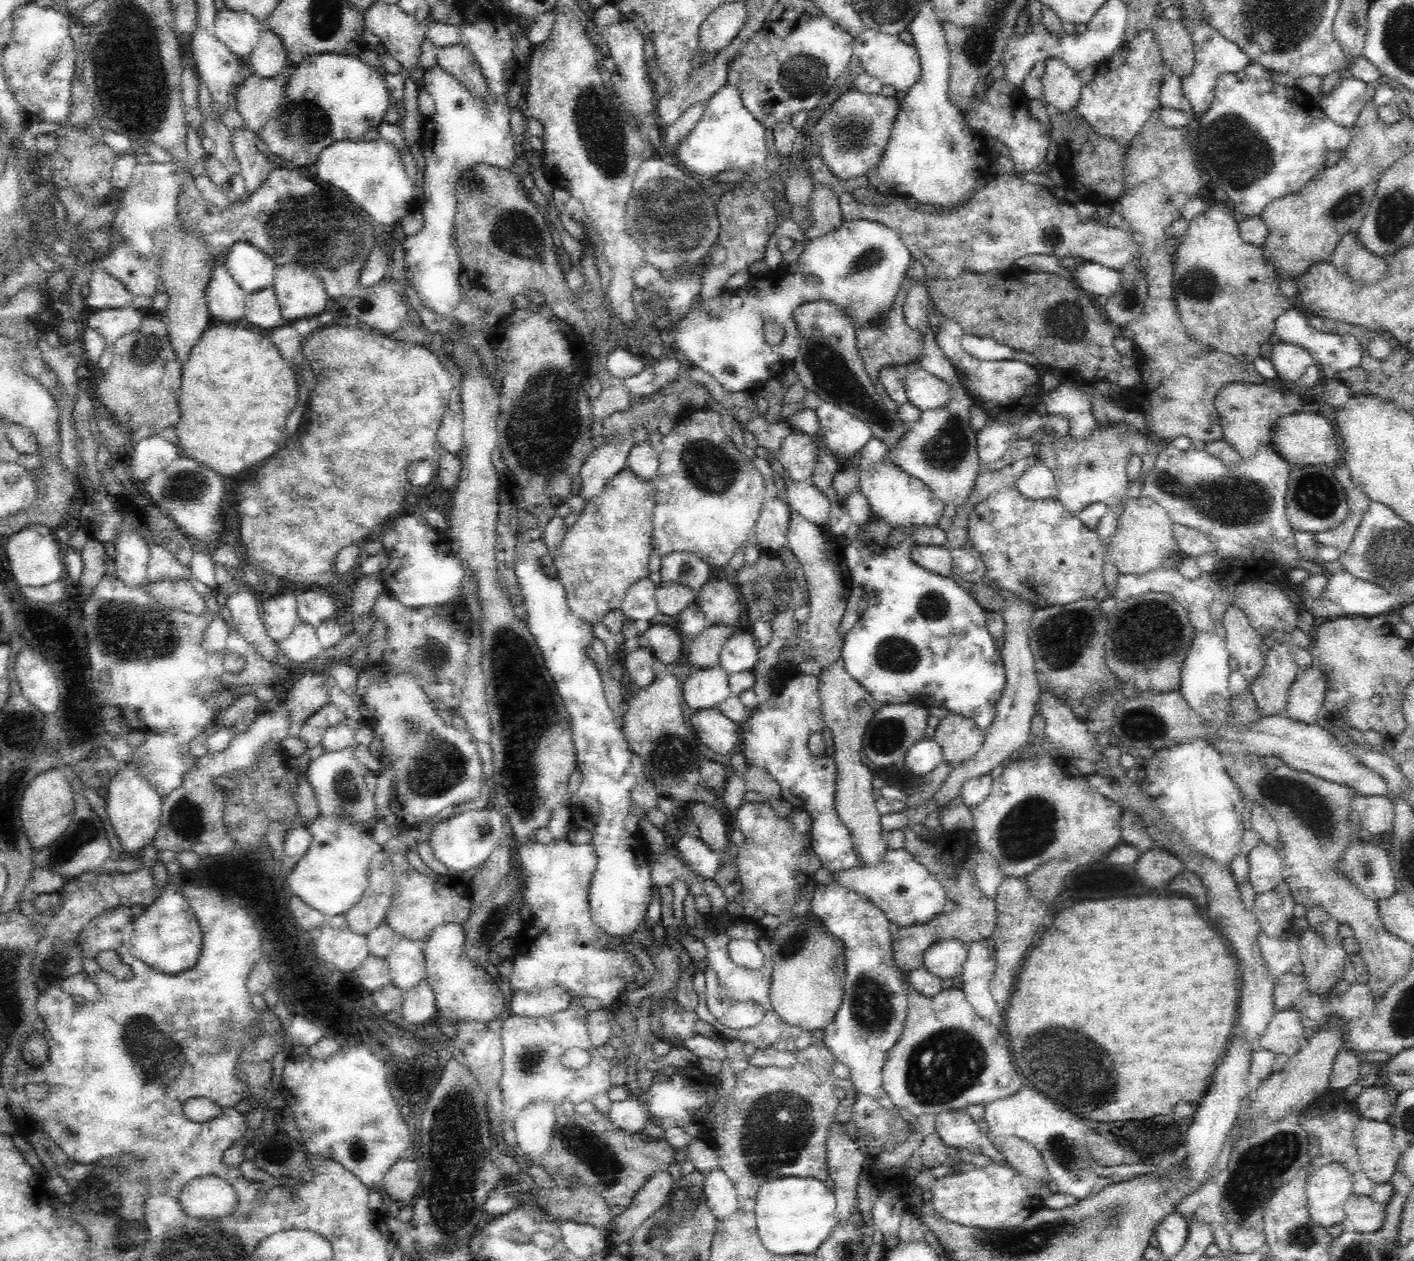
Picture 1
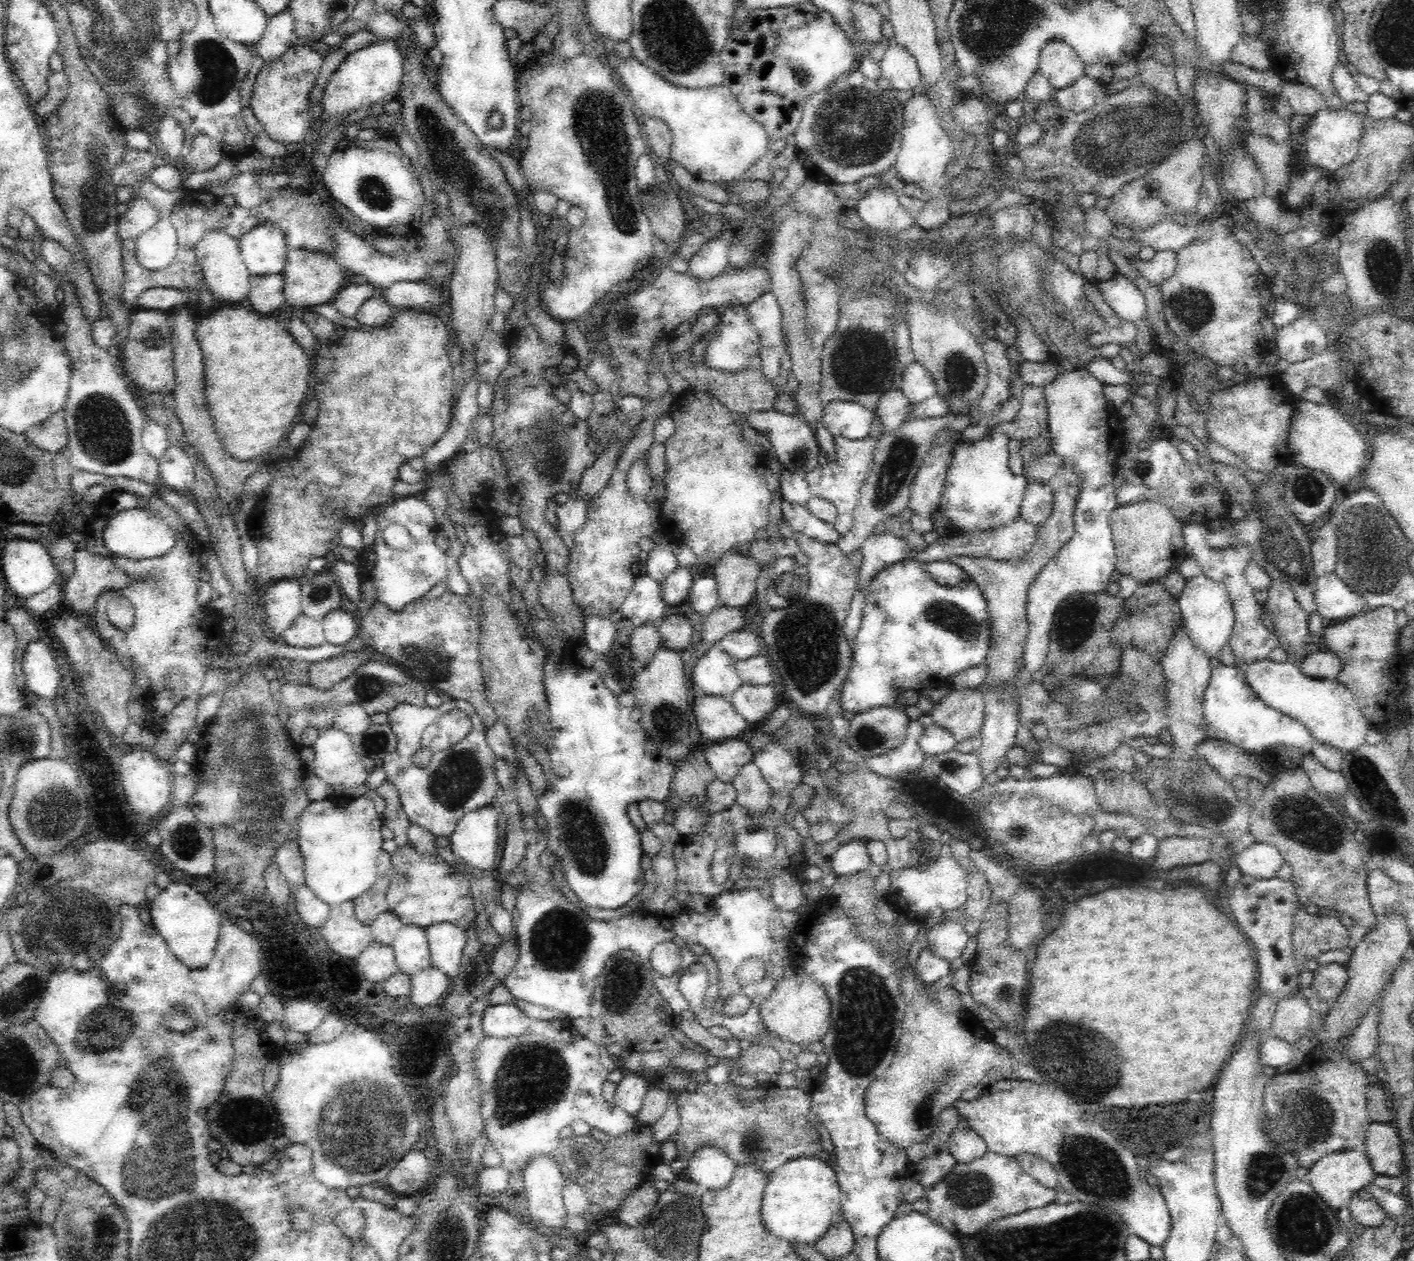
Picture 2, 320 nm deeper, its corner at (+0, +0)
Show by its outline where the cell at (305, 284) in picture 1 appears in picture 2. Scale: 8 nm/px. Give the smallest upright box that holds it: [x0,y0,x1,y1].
[281,249,345,308]

